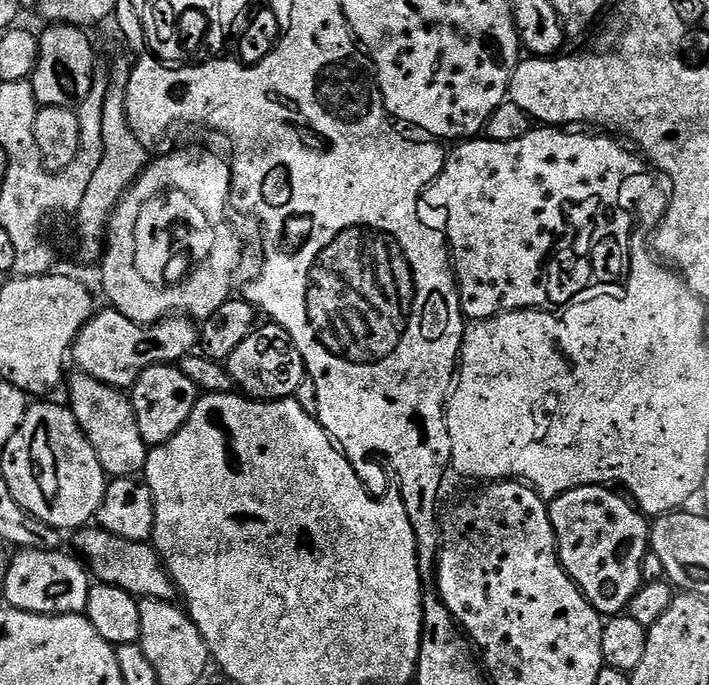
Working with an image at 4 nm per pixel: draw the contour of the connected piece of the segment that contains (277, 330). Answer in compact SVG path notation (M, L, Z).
M271 322L257 326L250 338L246 338L246 342L242 342L242 346L238 346L234 354L230 354L226 367L233 385L243 395L261 402L295 397L298 386L302 386L306 379L304 359L298 346L294 346L292 336L286 334L282 326Z

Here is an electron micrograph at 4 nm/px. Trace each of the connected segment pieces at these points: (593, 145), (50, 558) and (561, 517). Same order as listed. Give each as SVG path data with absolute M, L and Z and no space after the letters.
M536 126L531 132L514 142L494 142L487 138L469 138L457 143L453 147L456 149L453 152L451 149L447 153L442 174L438 174L436 181L424 191L422 200L425 205L433 204L434 207L441 208L448 215L446 239L460 290L460 309L463 310L469 321L489 320L504 312L559 310L601 286L615 285L612 284L615 280L623 281L627 277L628 269L632 266L634 243L632 220L634 224L634 216L629 209L628 213L620 205L620 191L623 190L624 183L631 176L643 174L646 164L631 147L628 149L623 146L628 147L619 139L608 134L596 135L588 130L565 130L560 126Z
M19 549L9 559L6 586L2 589L2 596L8 599L5 600L7 607L39 616L75 616L83 613L88 601L90 573L75 555L72 556L67 556L64 550Z
M602 484L578 486L578 490L570 490L548 504L550 522L556 531L556 551L560 554L560 565L568 571L568 577L580 587L580 593L604 618L621 615L634 594L645 583L642 562L644 555L650 551L649 521L631 499L623 495L620 497L616 492L619 491Z

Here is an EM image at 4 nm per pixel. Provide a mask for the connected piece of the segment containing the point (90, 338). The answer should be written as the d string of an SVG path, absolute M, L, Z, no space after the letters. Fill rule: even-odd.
M115 310L97 311L92 319L84 325L84 328L76 335L76 342L70 349L70 356L76 359L76 364L83 375L94 378L103 384L109 384L111 388L121 390L131 389L132 385L138 382L138 378L148 368L156 364L175 365L184 359L185 356L195 353L198 348L198 328L192 325L184 317L184 314L173 314L154 324L136 324L130 318L126 318Z

